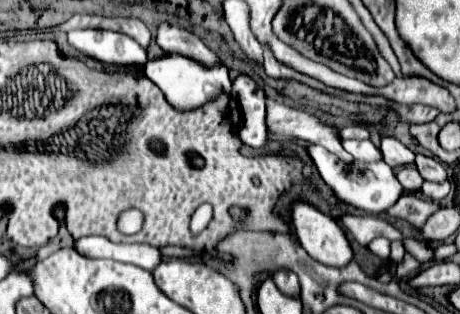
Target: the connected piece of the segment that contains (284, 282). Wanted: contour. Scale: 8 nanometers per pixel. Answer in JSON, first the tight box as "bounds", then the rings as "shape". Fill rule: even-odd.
{"bounds":[273,270,301,298],"shape":[[[279,270],[273,274],[273,282],[277,284],[277,288],[285,294],[285,296],[293,296],[299,298],[301,296],[301,286],[297,276],[291,270]]]}

